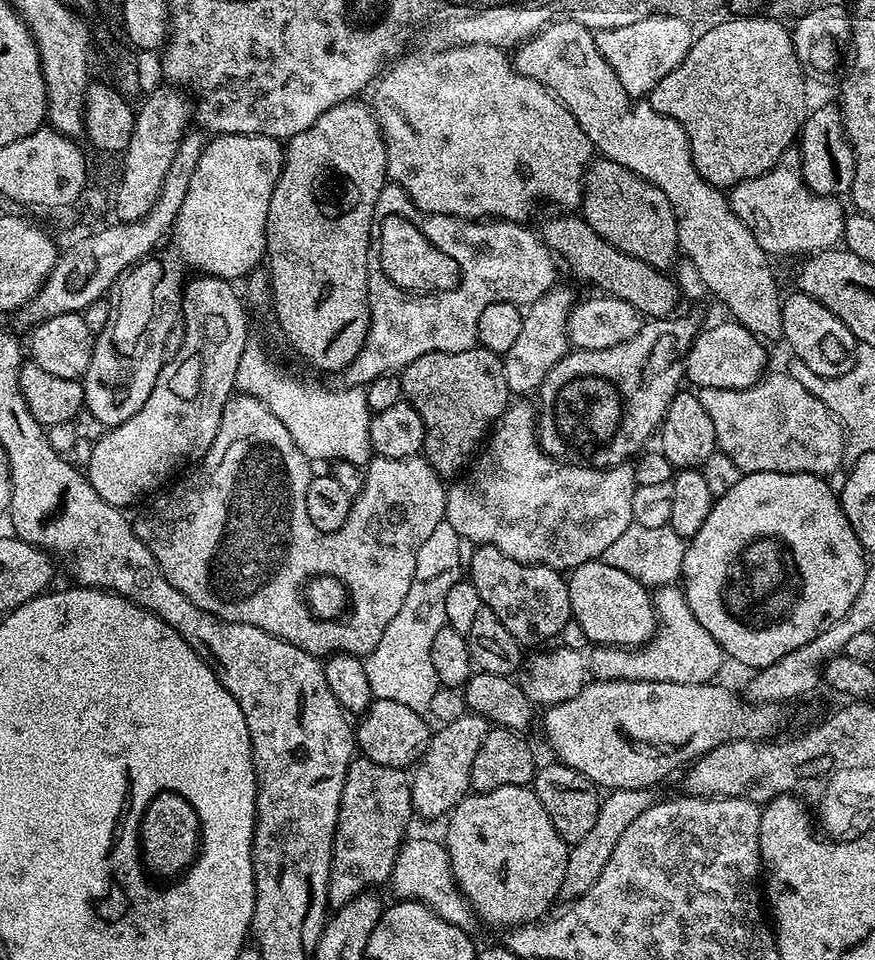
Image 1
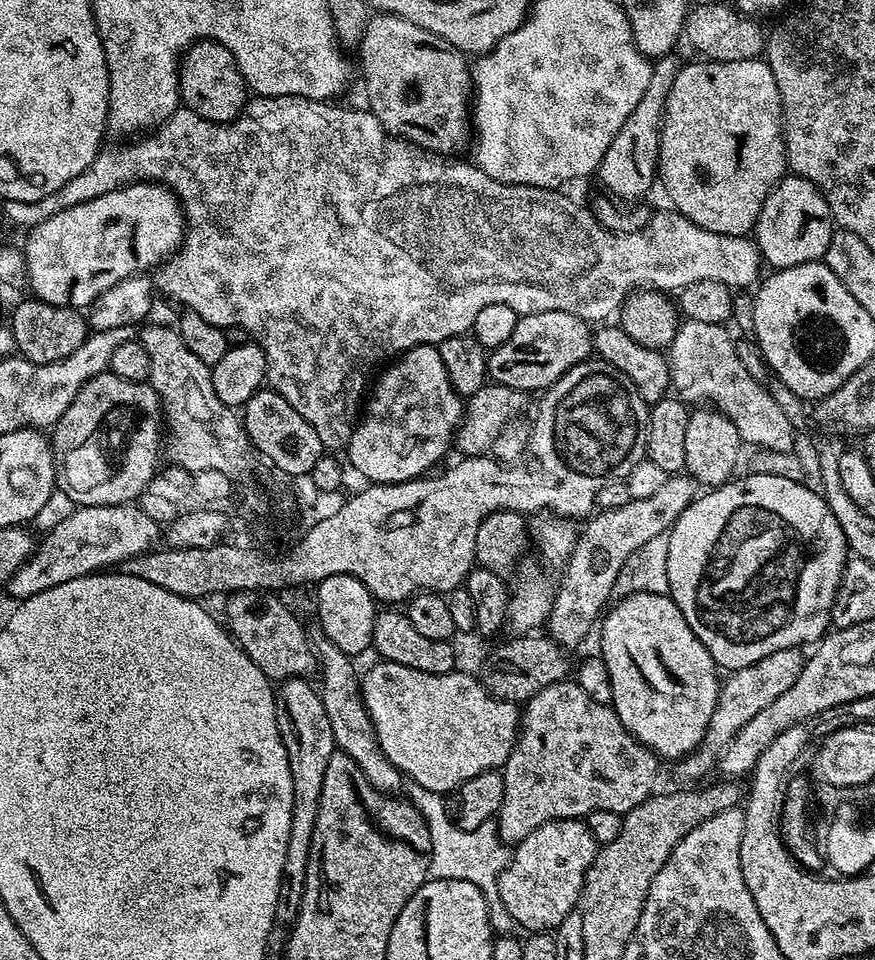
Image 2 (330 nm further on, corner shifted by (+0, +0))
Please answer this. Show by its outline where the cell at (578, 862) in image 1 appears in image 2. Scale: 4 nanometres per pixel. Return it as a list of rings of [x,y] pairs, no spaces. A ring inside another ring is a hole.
[[[787,648],[786,650],[774,650],[774,654],[766,654],[766,658],[758,658],[758,662],[754,662],[750,666],[742,666],[735,669],[731,673],[729,680],[725,679],[720,686],[718,694],[718,702],[714,706],[714,714],[710,714],[710,726],[707,734],[704,735],[704,741],[695,748],[688,756],[679,761],[675,765],[676,772],[684,780],[696,780],[692,782],[700,782],[708,771],[715,769],[718,764],[718,757],[729,742],[734,738],[734,734],[738,734],[738,730],[742,730],[742,726],[746,726],[746,722],[750,722],[750,718],[754,718],[754,714],[759,714],[764,707],[770,706],[770,702],[774,702],[774,698],[778,698],[781,694],[786,694],[786,690],[790,690],[790,686],[794,686],[794,682],[798,682],[798,674],[802,674],[802,666],[804,665],[806,656],[800,648]]]

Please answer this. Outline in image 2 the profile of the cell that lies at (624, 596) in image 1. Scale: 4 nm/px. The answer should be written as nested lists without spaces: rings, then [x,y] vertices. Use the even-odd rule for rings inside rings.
[[[635,592],[615,602],[598,628],[598,655],[606,662],[610,686],[614,686],[612,709],[638,743],[645,744],[661,761],[679,762],[708,732],[722,683],[721,677],[716,677],[718,666],[671,596]]]

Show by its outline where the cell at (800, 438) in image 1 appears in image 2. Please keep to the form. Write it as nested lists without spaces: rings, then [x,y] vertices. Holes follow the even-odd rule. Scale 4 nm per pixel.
[[[684,320],[674,334],[674,342],[666,350],[668,370],[672,373],[671,387],[679,399],[692,406],[707,402],[716,408],[738,430],[745,445],[752,444],[753,449],[793,451],[797,446],[796,432],[792,429],[792,420],[784,413],[784,408],[771,396],[765,385],[759,384],[742,366],[738,359],[736,340],[722,324],[694,322]]]

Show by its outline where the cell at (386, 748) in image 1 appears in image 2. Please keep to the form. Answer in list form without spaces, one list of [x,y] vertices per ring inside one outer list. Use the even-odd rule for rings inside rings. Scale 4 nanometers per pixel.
[[[233,591],[224,604],[226,627],[232,639],[269,680],[283,682],[296,676],[311,677],[317,667],[308,628],[279,598],[271,591]]]

